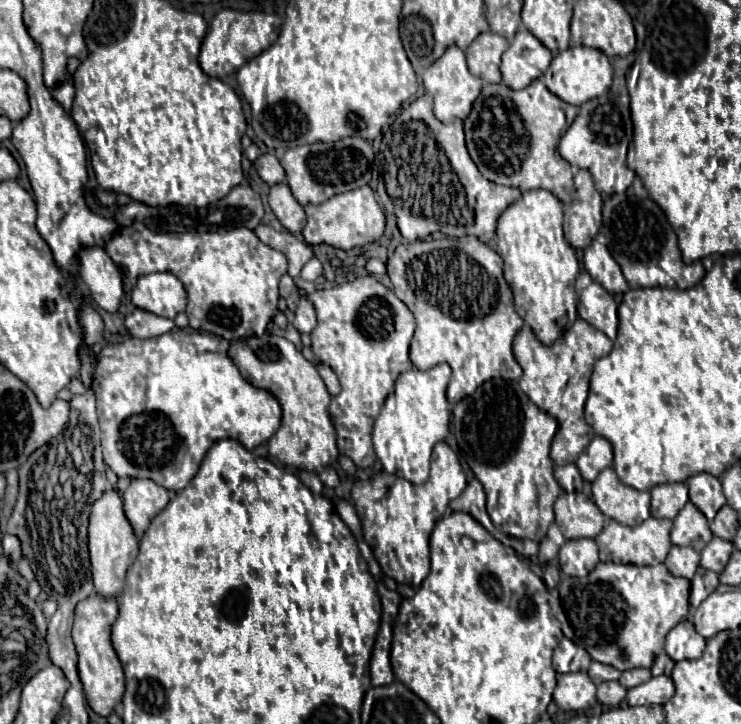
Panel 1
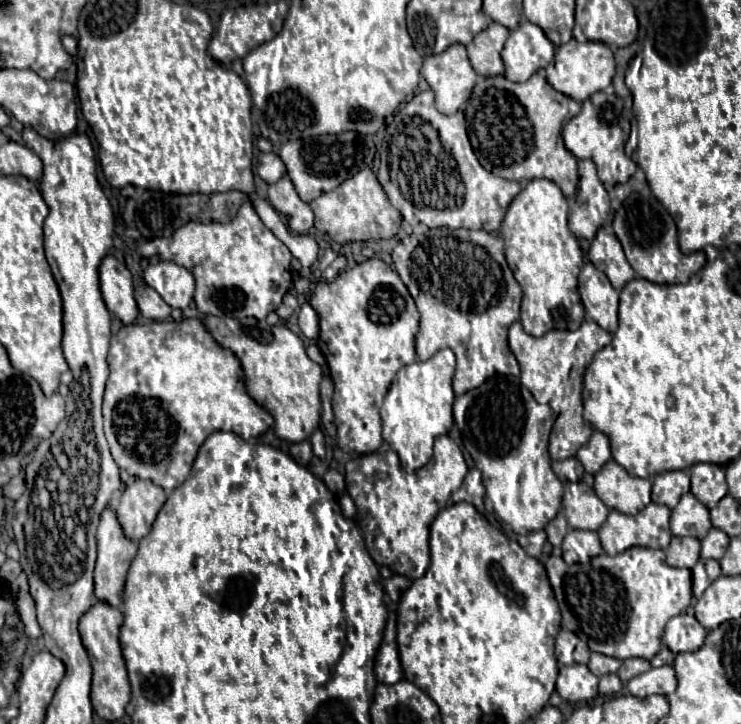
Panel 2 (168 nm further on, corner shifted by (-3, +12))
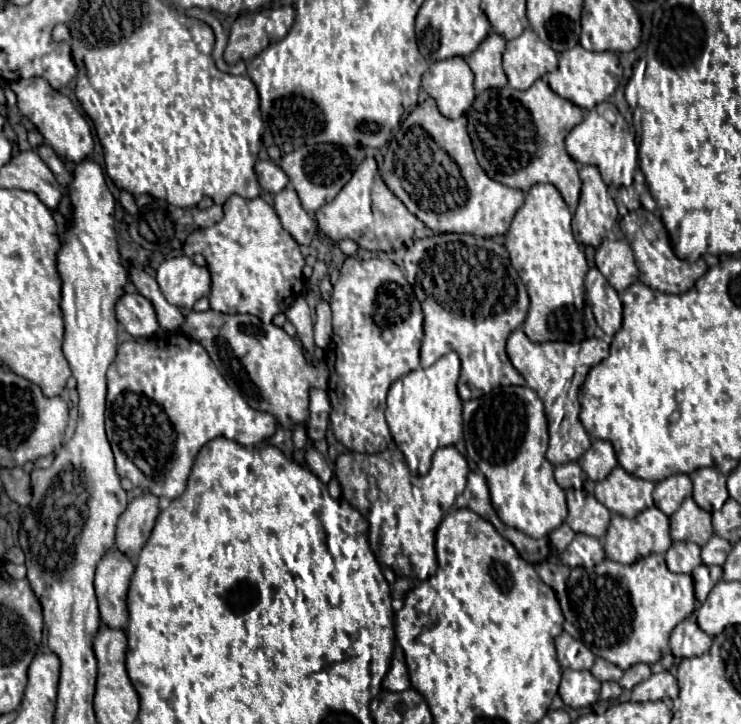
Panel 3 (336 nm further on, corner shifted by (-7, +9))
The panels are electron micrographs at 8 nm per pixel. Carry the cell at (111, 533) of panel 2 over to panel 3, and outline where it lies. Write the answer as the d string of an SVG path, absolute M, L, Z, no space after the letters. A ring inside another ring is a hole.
M116 547L108 549L96 567L96 597L100 605L102 623L114 629L124 629L128 623L126 593L134 565Z

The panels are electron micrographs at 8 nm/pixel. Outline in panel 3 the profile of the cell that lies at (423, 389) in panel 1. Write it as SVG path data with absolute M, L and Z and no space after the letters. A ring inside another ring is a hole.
M452 351L440 357L428 369L416 369L394 382L386 399L386 423L394 443L404 453L404 459L414 475L424 475L430 469L432 453L438 447L454 445L463 436L462 399L456 393L460 377L460 359Z

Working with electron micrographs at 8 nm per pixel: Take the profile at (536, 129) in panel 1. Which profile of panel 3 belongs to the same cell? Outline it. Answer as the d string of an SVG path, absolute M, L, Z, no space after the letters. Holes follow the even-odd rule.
M538 79L528 91L516 91L512 87L486 89L476 95L468 111L468 133L474 143L474 151L480 167L488 173L490 179L500 181L508 187L528 191L536 183L552 183L564 197L570 211L576 211L580 197L580 175L576 161L566 153L565 137L583 120L583 110L572 102L556 95L546 81Z

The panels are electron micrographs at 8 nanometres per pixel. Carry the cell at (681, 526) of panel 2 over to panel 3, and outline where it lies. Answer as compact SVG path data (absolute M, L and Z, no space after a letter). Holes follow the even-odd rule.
M688 497L670 517L670 535L674 541L692 541L702 547L714 535L712 515L698 507L692 497Z

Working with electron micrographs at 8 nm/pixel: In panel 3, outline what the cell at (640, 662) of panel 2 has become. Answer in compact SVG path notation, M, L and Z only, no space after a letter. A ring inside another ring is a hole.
M638 663L638 665L632 665L630 669L626 669L624 675L622 675L622 679L620 679L618 683L620 683L622 689L632 689L636 683L648 679L650 675L652 675L652 673L650 673L650 667Z

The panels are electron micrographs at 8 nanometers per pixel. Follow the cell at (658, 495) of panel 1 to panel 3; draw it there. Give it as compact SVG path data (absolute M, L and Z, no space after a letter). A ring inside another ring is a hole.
M678 473L678 475L670 475L664 481L656 483L654 489L654 503L660 511L664 511L666 515L672 515L686 497L692 495L692 481L688 475Z

